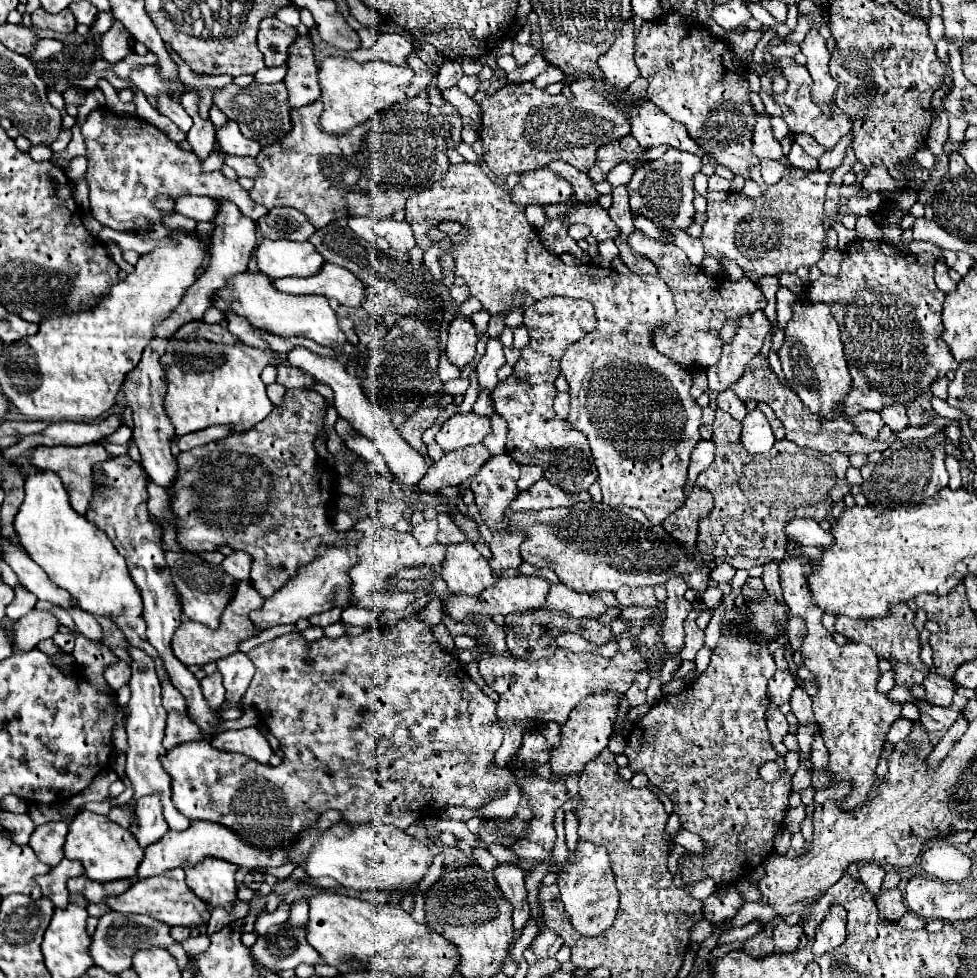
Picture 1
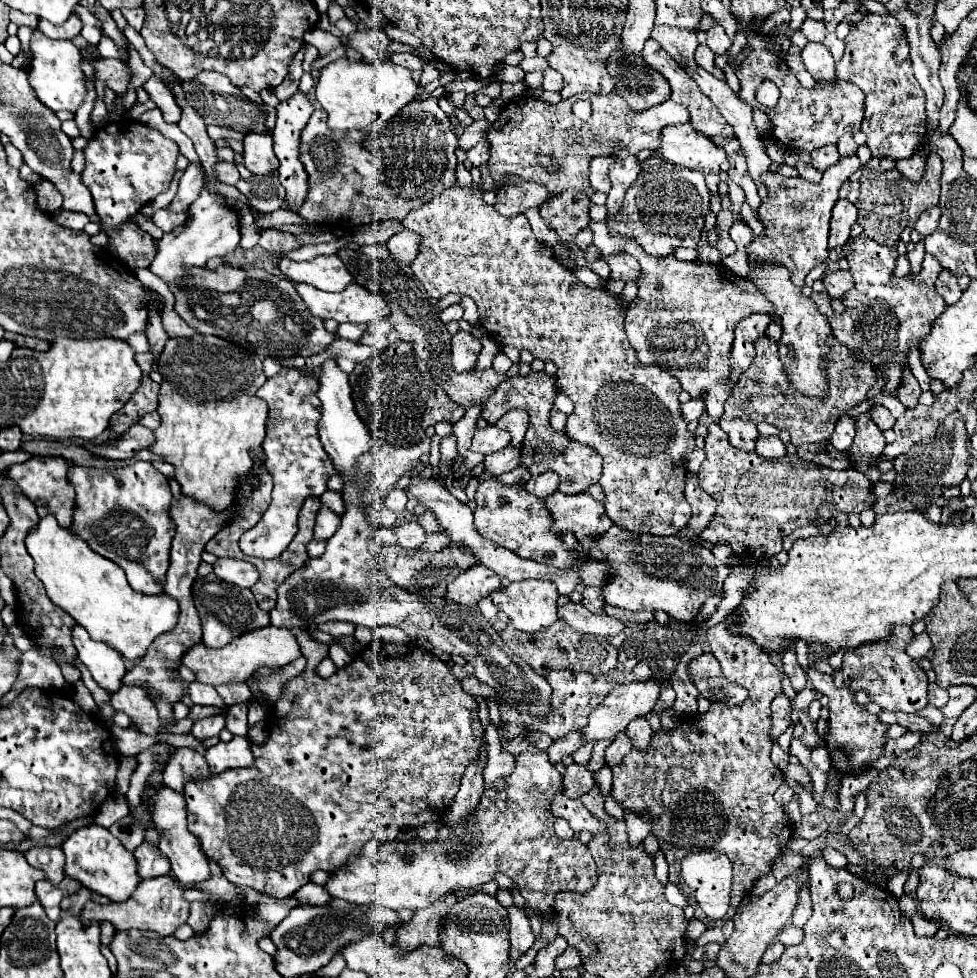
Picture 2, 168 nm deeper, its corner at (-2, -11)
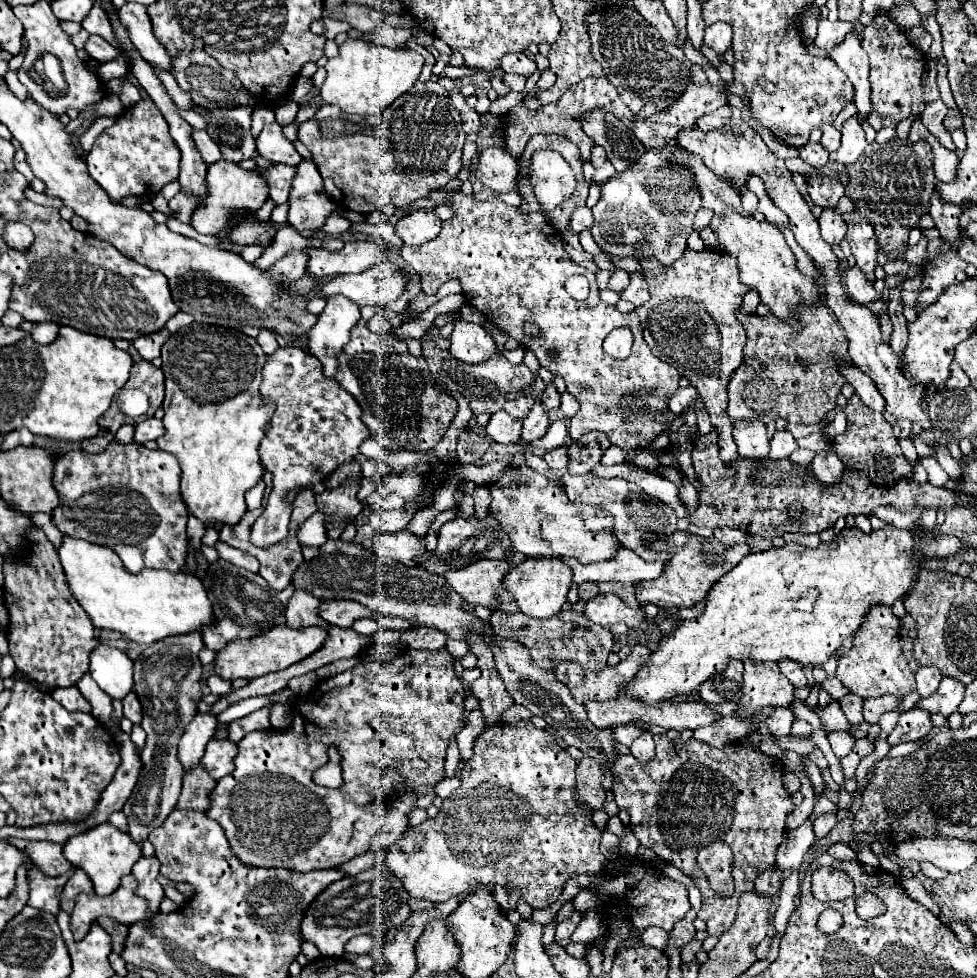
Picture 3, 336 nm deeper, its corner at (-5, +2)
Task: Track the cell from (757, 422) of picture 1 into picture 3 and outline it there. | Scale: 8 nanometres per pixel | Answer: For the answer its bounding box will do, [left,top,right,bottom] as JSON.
[769,430,797,460]

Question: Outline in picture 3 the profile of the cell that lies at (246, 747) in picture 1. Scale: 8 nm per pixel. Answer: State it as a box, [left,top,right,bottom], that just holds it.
[201,738,239,780]

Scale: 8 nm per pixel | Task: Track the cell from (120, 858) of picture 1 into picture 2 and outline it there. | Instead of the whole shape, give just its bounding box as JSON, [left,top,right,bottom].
[62,825,140,903]

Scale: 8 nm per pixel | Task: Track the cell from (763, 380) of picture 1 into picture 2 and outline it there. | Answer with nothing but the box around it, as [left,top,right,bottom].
[724,335,876,447]

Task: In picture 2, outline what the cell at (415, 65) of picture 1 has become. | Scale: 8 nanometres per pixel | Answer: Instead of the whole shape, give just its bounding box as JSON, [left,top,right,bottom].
[392,53,422,81]

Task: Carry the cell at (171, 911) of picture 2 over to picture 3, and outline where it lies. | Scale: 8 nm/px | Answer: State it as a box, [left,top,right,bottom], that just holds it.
[71,874,149,940]

